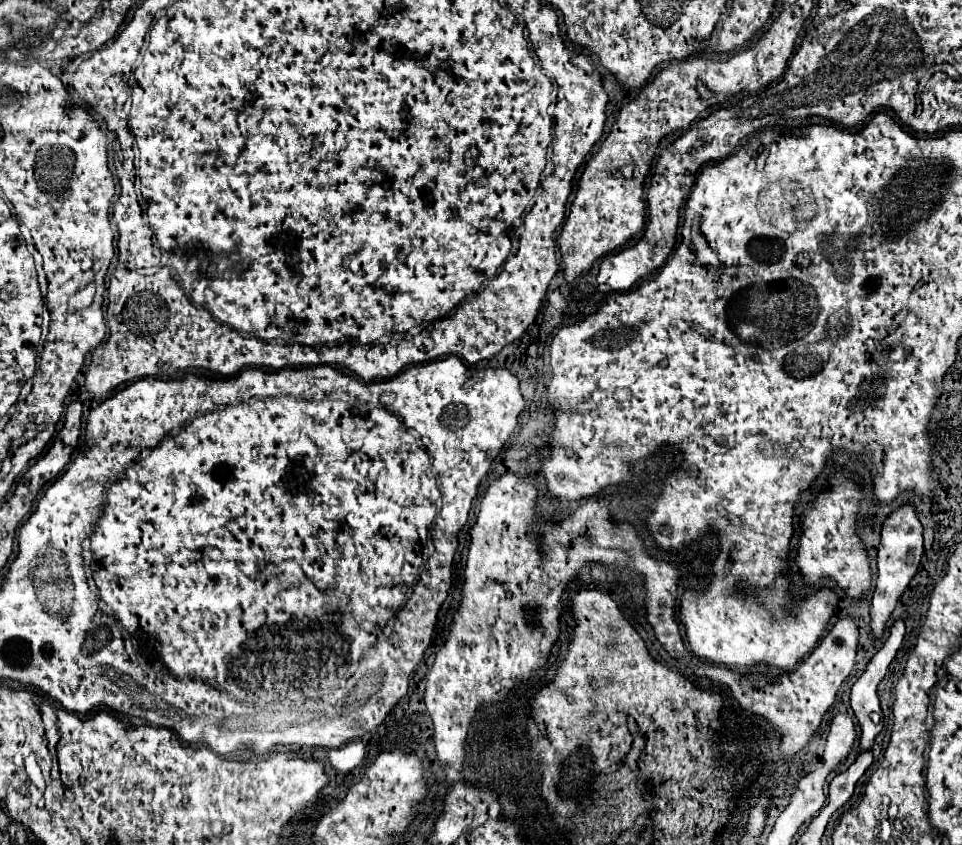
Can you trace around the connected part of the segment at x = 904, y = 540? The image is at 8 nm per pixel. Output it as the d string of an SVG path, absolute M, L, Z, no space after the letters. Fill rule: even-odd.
M911 505L895 509L885 521L881 529L881 545L877 555L877 589L871 597L871 621L869 621L869 635L871 641L877 641L887 627L887 621L903 595L903 591L909 587L911 579L915 577L919 569L919 561L923 555L923 527L915 515L915 509Z

